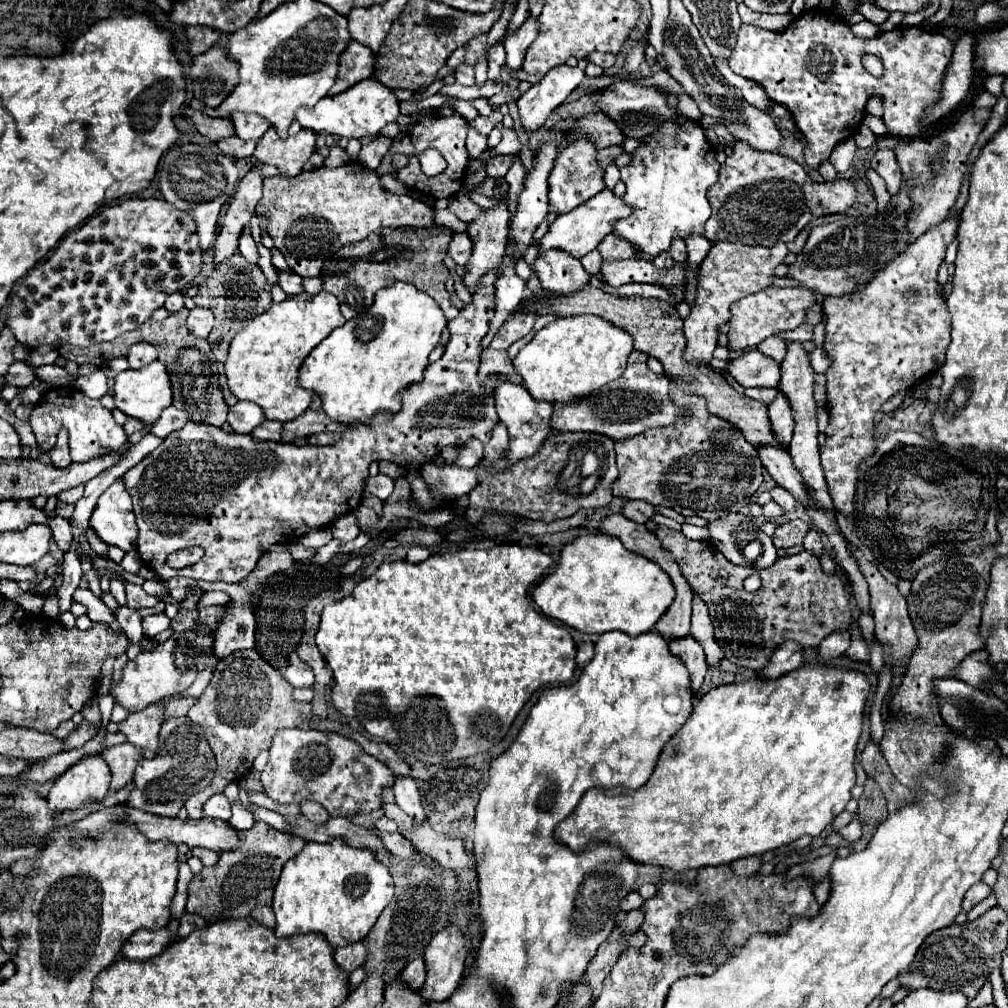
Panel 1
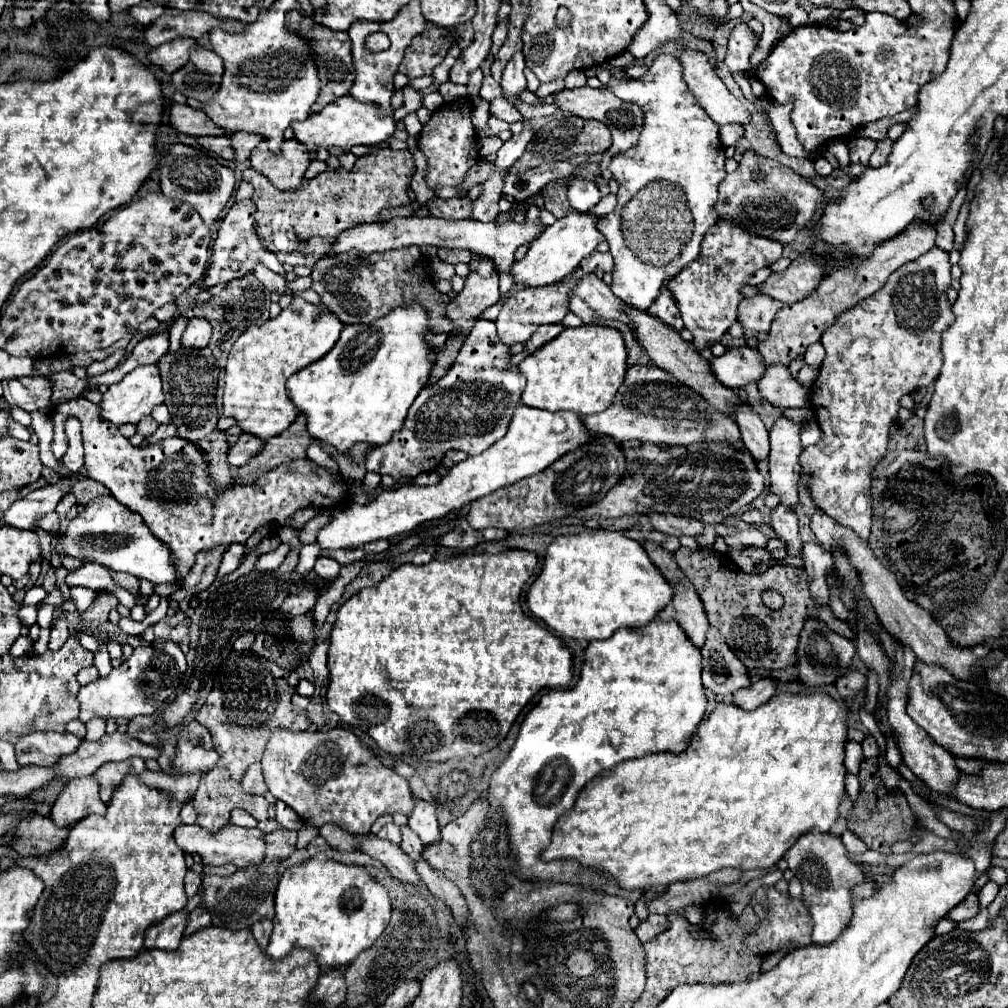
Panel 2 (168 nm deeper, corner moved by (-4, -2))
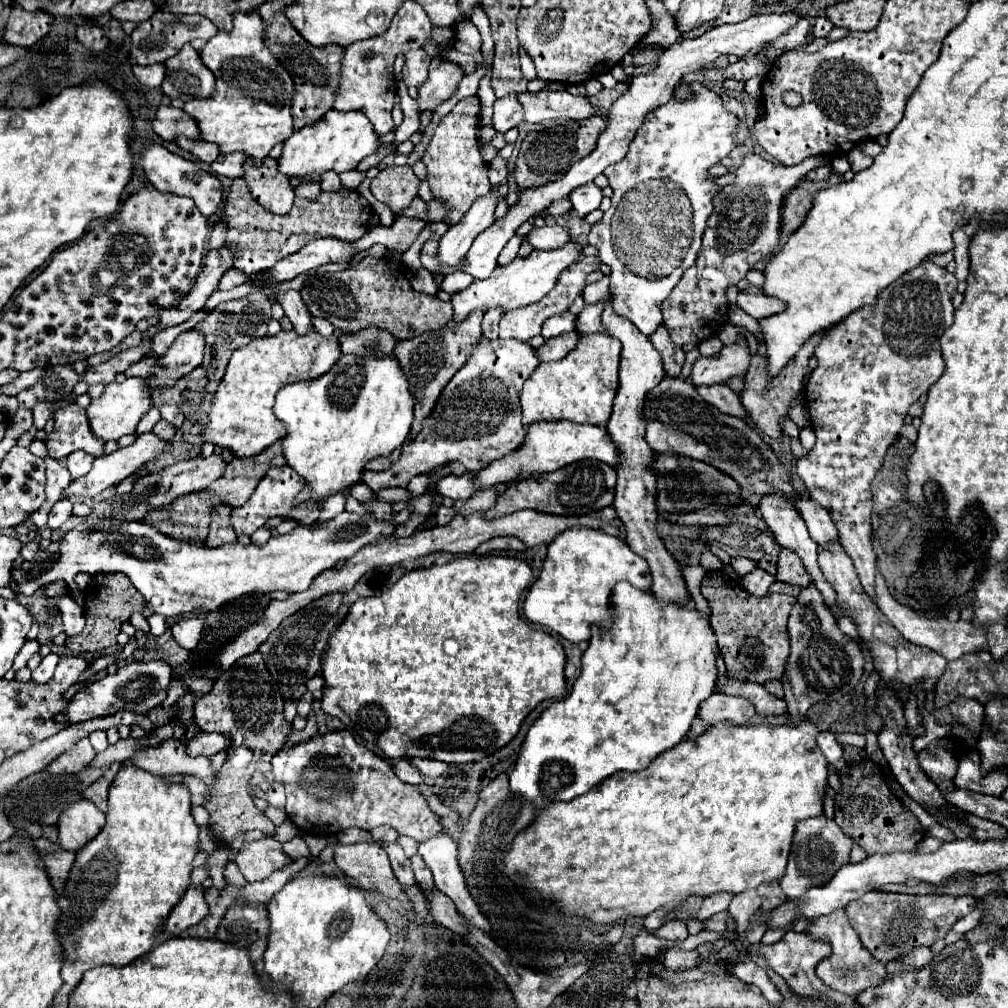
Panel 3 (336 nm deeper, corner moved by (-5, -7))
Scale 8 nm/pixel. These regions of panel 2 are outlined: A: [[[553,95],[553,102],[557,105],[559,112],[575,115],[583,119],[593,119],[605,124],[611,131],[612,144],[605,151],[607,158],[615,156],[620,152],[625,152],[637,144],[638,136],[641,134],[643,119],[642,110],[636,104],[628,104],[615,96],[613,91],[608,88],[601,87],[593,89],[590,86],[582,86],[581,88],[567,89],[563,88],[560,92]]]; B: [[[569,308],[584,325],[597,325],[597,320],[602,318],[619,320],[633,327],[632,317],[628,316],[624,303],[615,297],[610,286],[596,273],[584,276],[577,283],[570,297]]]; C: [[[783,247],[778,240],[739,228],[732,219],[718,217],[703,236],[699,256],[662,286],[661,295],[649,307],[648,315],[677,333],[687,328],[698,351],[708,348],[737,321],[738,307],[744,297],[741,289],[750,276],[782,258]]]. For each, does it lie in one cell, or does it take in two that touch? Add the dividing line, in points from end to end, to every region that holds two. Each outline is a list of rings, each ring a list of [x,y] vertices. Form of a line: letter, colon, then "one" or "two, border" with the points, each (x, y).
A: one
B: one
C: two, border (667, 284), (667, 290), (675, 301), (677, 312), (684, 326)

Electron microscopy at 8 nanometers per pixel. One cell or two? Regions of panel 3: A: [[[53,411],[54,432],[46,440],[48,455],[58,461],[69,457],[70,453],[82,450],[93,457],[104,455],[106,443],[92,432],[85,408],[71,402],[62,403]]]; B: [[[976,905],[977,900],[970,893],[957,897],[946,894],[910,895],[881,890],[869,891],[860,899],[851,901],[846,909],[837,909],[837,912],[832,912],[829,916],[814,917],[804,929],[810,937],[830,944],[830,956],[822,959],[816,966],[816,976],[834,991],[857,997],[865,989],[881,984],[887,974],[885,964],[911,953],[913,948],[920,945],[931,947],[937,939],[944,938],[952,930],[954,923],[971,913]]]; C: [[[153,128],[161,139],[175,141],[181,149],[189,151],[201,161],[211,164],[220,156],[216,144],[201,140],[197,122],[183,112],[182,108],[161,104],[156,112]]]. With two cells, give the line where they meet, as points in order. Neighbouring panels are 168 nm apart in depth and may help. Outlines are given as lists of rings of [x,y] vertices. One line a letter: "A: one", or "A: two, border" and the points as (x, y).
A: one
B: two, border (846, 909), (846, 916), (851, 927), (863, 946), (875, 959), (884, 964)
C: two, border (200, 139), (189, 138), (184, 134), (180, 134), (175, 140)

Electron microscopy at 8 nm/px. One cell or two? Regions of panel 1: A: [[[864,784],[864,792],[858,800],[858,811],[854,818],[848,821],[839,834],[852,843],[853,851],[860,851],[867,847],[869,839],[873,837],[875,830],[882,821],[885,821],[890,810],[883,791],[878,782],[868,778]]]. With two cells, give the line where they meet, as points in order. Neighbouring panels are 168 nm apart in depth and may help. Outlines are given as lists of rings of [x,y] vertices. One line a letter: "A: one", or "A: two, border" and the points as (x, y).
A: two, border (856, 813), (861, 824), (861, 834), (851, 842)

